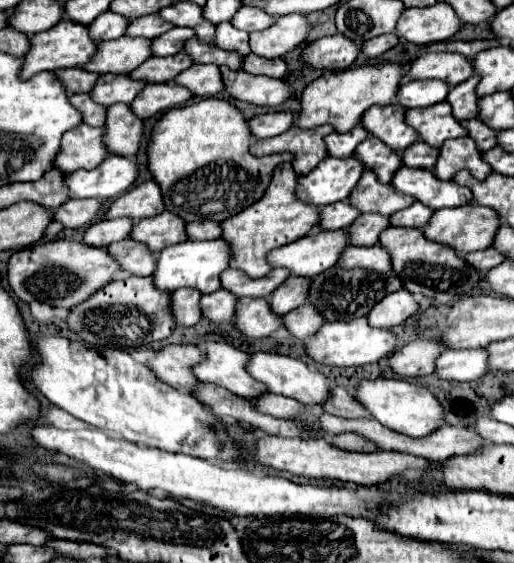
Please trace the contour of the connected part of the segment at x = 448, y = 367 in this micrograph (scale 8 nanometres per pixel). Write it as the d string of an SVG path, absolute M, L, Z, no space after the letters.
M447 348L437 358L435 374L449 382L473 382L487 374L487 352L483 348L475 350L451 350Z

